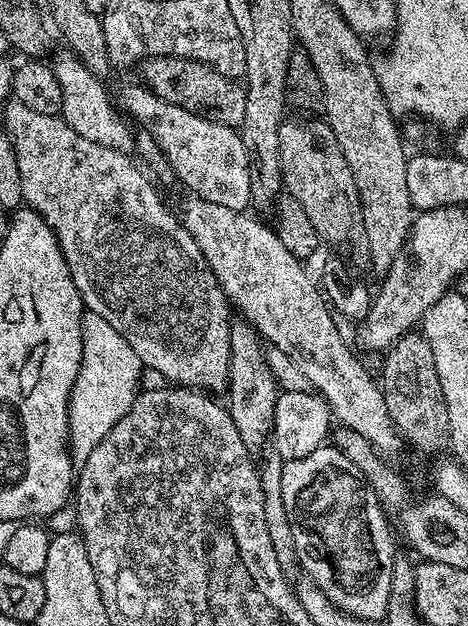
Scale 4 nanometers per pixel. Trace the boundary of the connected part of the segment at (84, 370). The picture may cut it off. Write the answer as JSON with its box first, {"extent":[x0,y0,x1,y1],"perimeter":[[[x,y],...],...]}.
{"extent":[68,312,142,466],"perimeter":[[[85,312],[82,319],[82,363],[68,400],[68,452],[72,455],[73,466],[84,465],[86,459],[90,459],[94,447],[98,447],[98,443],[102,443],[102,439],[106,439],[106,435],[110,435],[112,428],[120,422],[122,415],[130,411],[141,389],[142,366],[134,347],[130,347],[130,343],[126,343],[126,339],[122,339],[122,335],[102,319],[102,315]]]}

